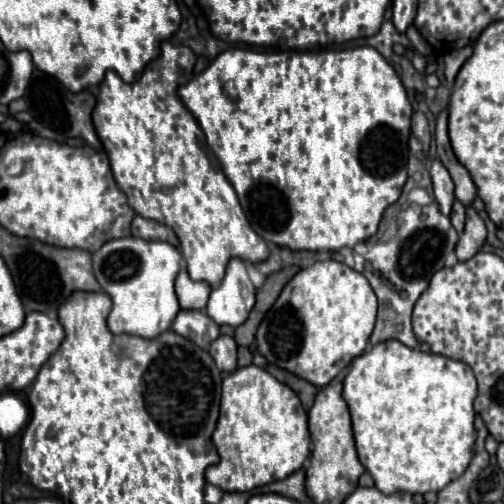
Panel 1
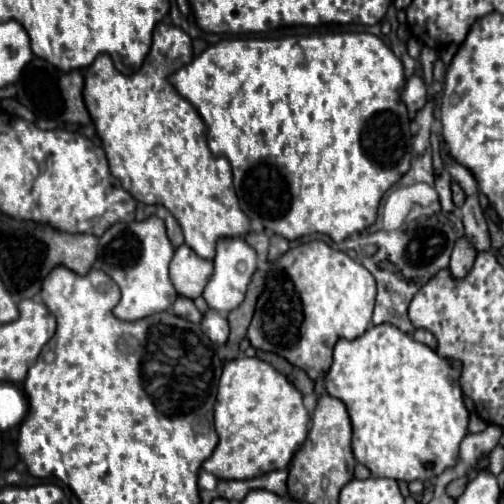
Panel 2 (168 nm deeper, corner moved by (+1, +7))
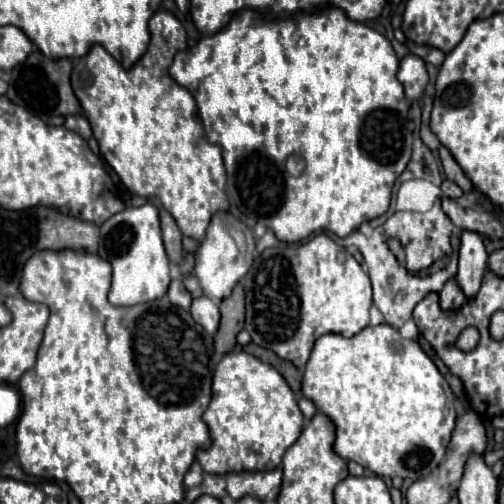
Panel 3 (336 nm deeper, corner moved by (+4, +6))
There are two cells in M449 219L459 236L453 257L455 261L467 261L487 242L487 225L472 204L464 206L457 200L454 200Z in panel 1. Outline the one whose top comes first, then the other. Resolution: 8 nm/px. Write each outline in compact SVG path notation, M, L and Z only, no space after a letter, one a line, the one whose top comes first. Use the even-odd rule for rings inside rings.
M454 200L449 219L452 222L452 226L454 226L454 230L458 233L458 236L462 236L465 226L466 211L465 206L460 203L460 201Z
M472 204L465 206L465 211L464 232L459 236L453 255L455 261L467 261L481 250L482 244L487 242L487 225L481 214L472 207Z

